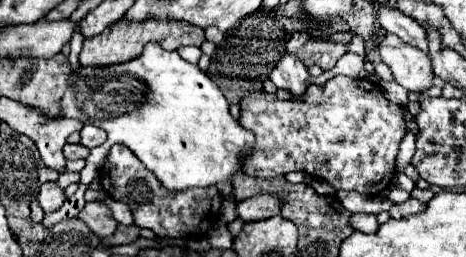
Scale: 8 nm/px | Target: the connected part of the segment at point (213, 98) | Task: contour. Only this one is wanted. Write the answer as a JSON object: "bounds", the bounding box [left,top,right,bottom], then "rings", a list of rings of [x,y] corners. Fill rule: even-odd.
{"bounds":[60,43,256,191],"rings":[[[148,43],[144,53],[132,61],[90,69],[80,67],[74,75],[72,87],[60,99],[60,111],[66,119],[78,119],[82,123],[94,123],[108,133],[108,141],[90,151],[86,167],[80,171],[80,185],[88,187],[104,163],[110,147],[122,143],[158,177],[168,191],[184,191],[192,187],[210,187],[222,181],[232,181],[236,173],[244,173],[242,161],[252,153],[256,135],[240,125],[230,113],[230,103],[218,85],[198,67],[184,61],[176,51],[166,51],[158,43]]]}

